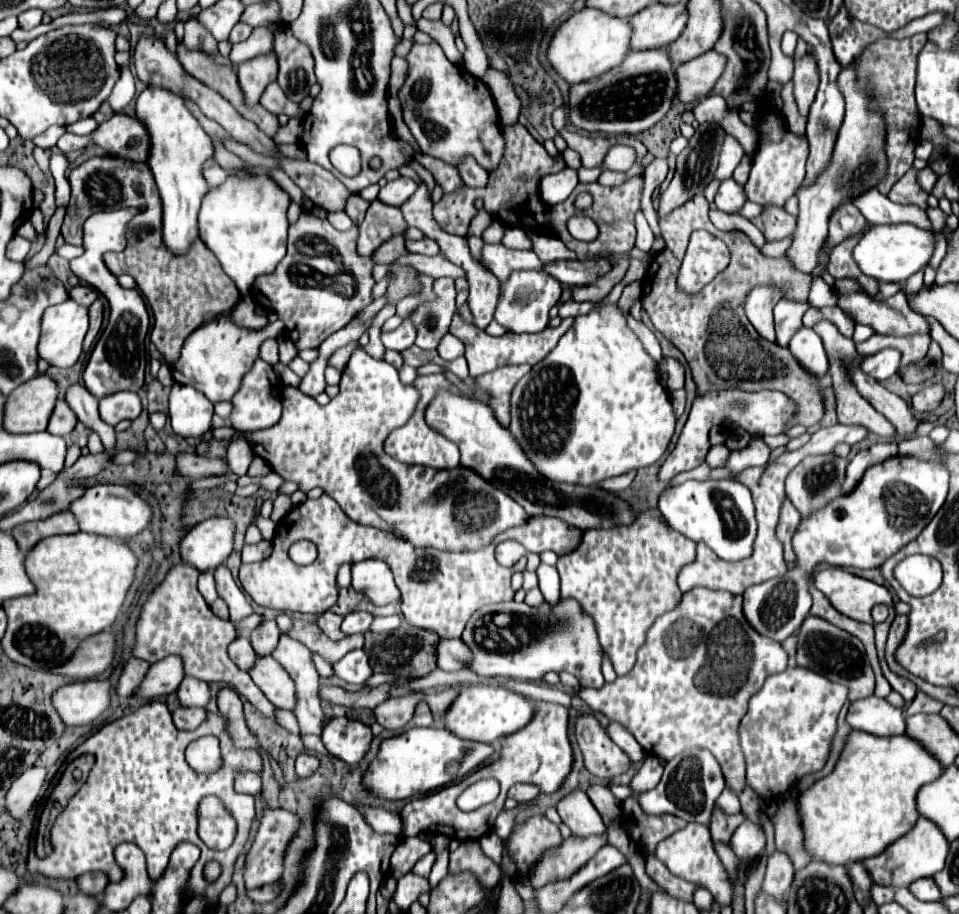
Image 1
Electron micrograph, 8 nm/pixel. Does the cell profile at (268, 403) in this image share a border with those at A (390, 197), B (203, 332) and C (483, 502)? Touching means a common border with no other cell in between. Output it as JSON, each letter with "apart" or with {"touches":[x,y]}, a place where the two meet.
{"A":"apart","B":{"touches":[243,378]},"C":{"touches":[274,423]}}

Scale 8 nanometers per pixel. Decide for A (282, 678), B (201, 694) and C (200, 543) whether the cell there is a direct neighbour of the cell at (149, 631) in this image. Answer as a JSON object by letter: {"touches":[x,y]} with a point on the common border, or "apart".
{"A":{"touches":[260,689]},"B":{"touches":[197,678]},"C":{"touches":[192,566]}}

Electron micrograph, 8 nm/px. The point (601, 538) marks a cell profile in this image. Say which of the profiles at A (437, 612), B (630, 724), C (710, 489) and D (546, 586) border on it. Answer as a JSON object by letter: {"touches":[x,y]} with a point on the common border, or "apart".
{"A":{"touches":[576,547]},"B":{"touches":[645,635]},"C":{"touches":[681,533]},"D":{"touches":[559,581]}}

